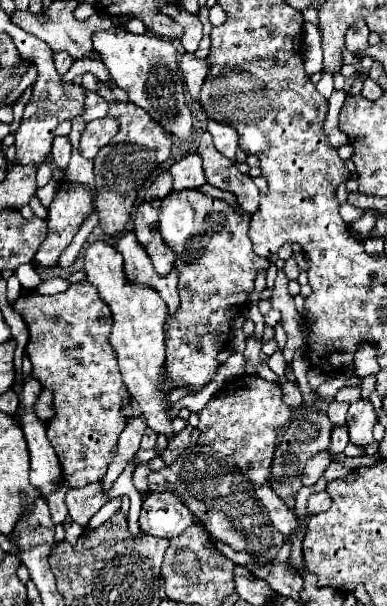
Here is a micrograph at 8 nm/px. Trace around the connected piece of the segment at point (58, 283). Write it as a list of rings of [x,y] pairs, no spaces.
[[[52,278],[52,280],[46,280],[38,286],[38,292],[40,294],[58,294],[58,292],[66,292],[70,286],[70,282],[66,278]]]

